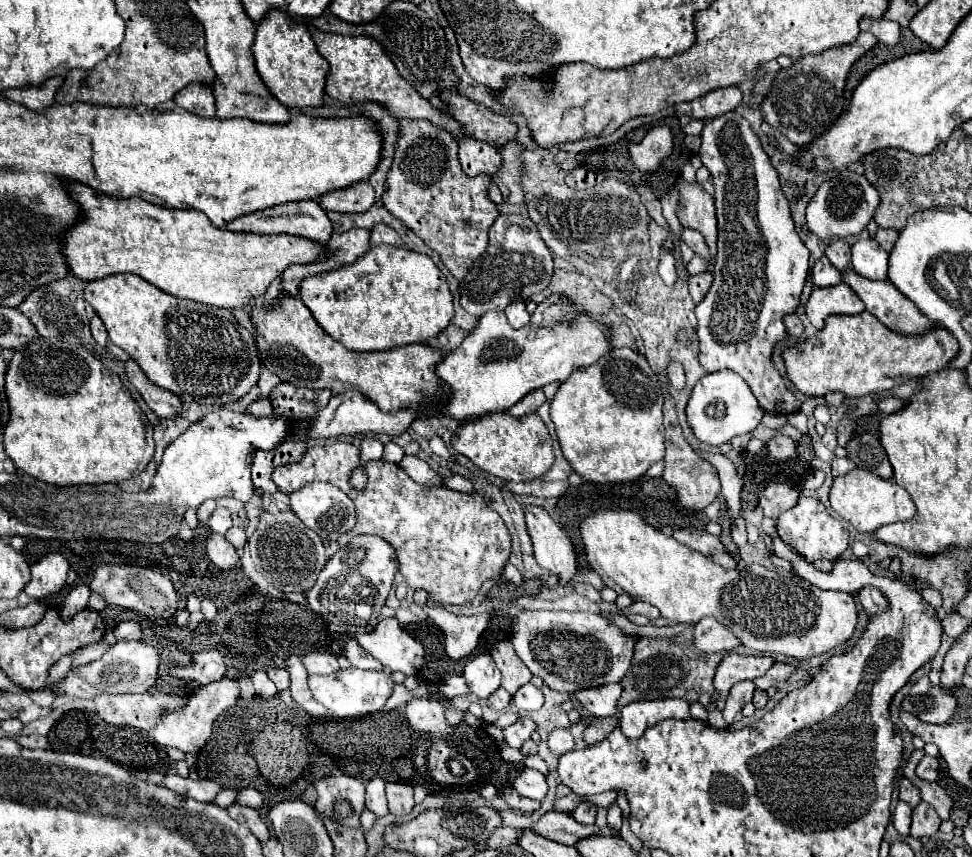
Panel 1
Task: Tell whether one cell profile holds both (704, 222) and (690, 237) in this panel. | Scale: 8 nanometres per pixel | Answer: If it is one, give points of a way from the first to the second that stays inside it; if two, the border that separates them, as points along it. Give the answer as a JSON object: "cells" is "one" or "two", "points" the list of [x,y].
{"cells":"two","points":[[683,226],[699,231],[704,236],[704,241],[706,242],[707,248],[709,249],[711,256],[714,257]]}

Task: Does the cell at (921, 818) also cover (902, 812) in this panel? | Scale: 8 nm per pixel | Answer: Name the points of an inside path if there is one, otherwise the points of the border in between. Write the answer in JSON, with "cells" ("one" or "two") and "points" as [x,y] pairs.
{"cells":"two","points":[[910,836],[913,808]]}

